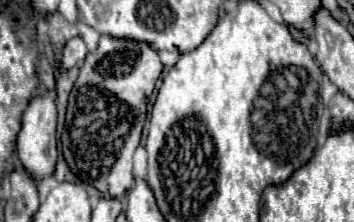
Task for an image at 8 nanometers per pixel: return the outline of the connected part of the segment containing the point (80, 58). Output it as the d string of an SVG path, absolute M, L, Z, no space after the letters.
M73 37L67 41L67 47L63 49L63 67L75 67L81 65L85 61L87 55L87 47L85 41L81 37Z

